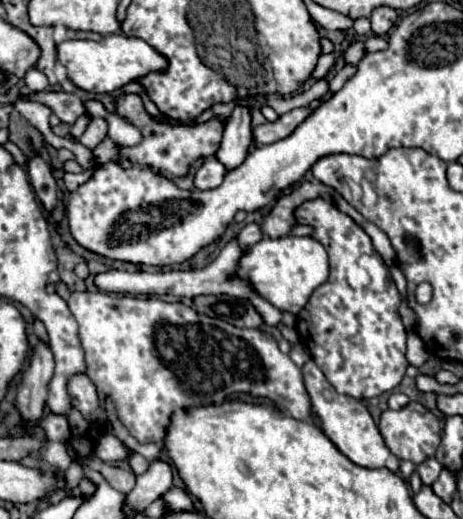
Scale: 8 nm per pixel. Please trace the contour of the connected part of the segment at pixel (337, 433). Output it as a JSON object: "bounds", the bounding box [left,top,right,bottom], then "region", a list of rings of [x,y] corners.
{"bounds":[301,360,399,472],"region":[[[313,360],[303,364],[301,370],[303,370],[303,378],[305,378],[305,388],[307,388],[309,396],[311,396],[313,412],[315,412],[315,416],[321,418],[323,432],[331,438],[331,442],[351,462],[355,462],[359,466],[365,466],[365,468],[387,468],[391,472],[397,472],[399,470],[399,460],[385,446],[385,442],[383,442],[383,438],[381,438],[381,434],[377,430],[377,424],[373,422],[369,410],[355,398],[349,398],[345,394],[339,396]]]}

